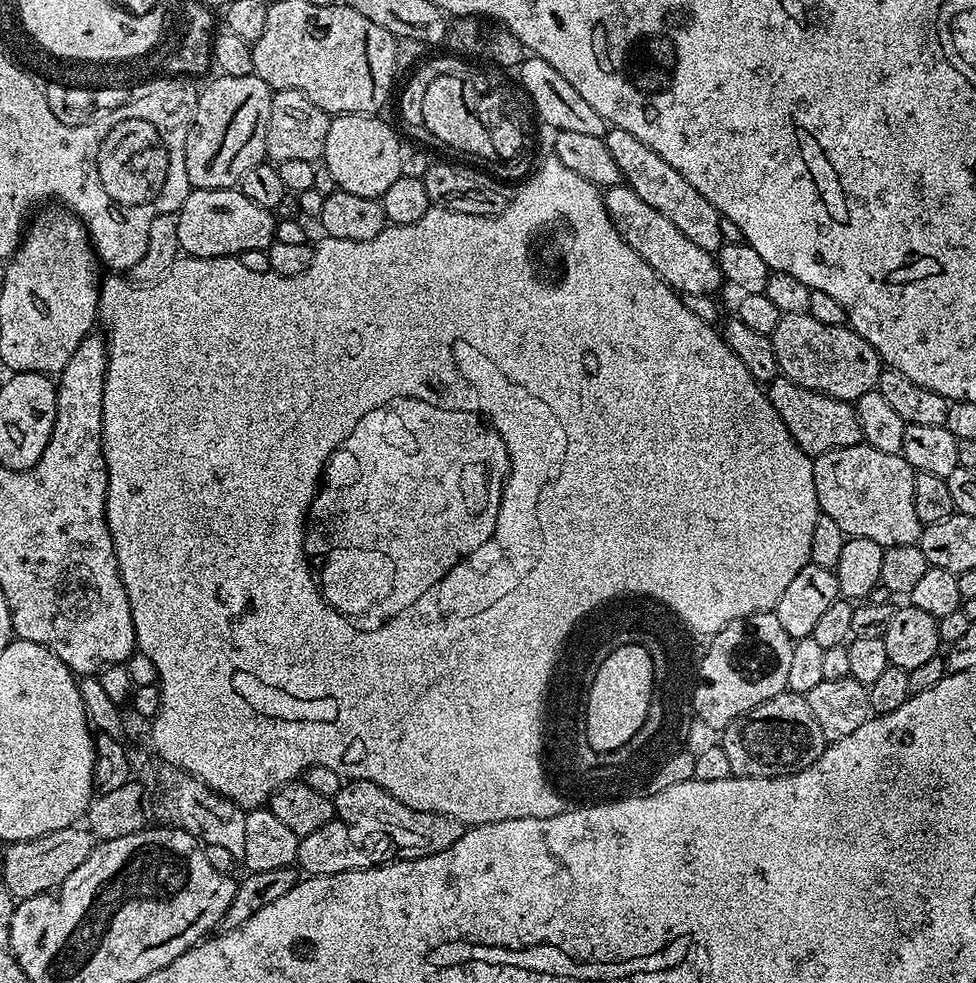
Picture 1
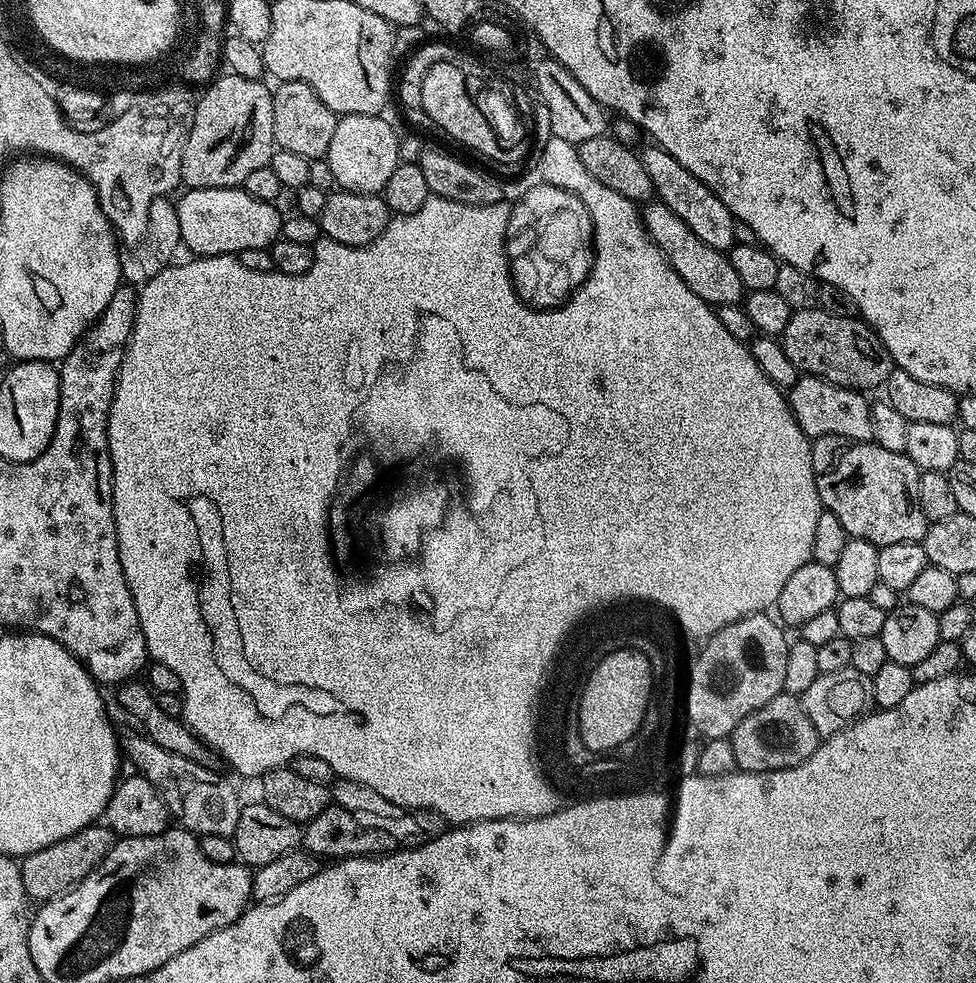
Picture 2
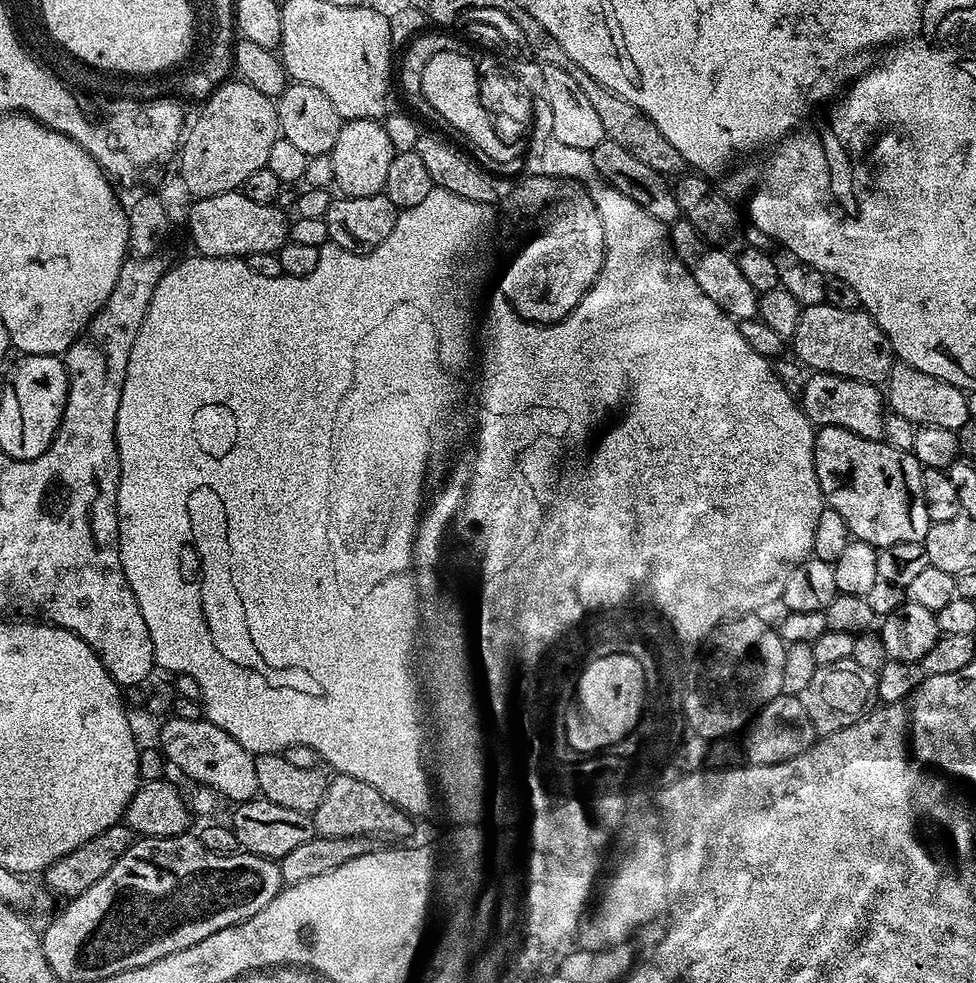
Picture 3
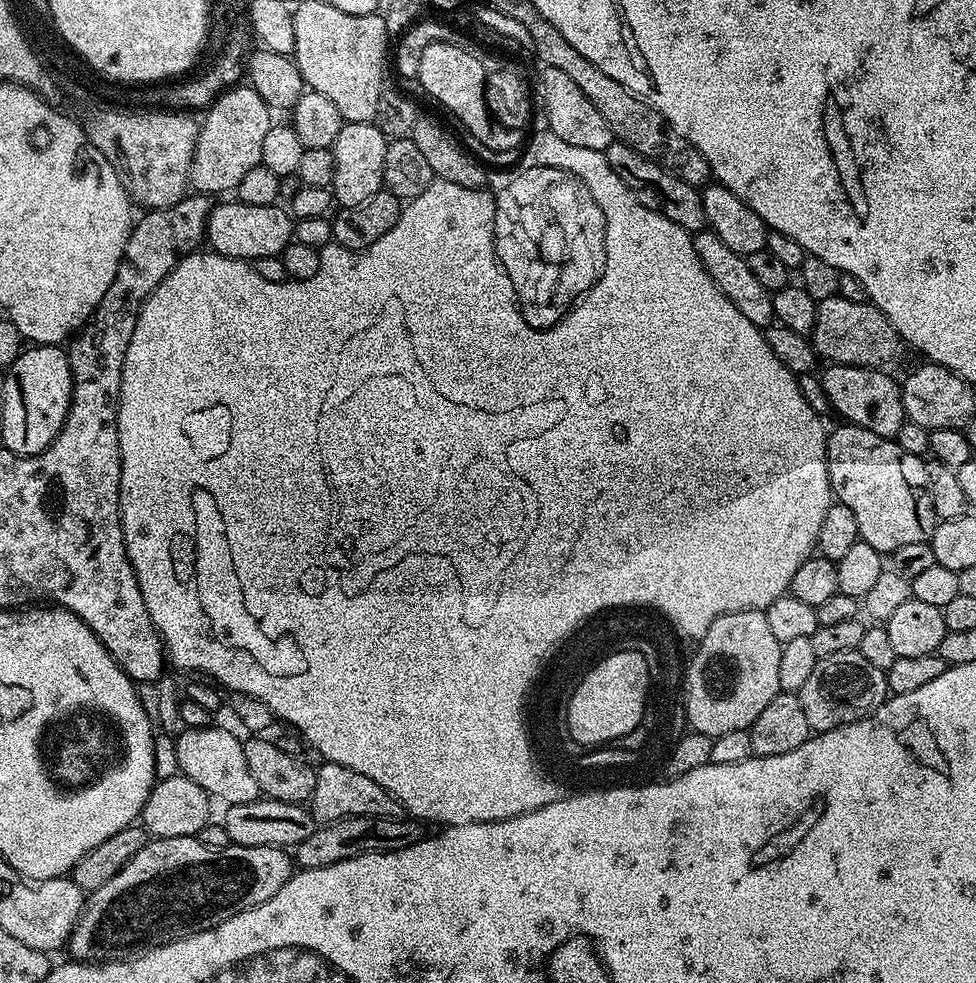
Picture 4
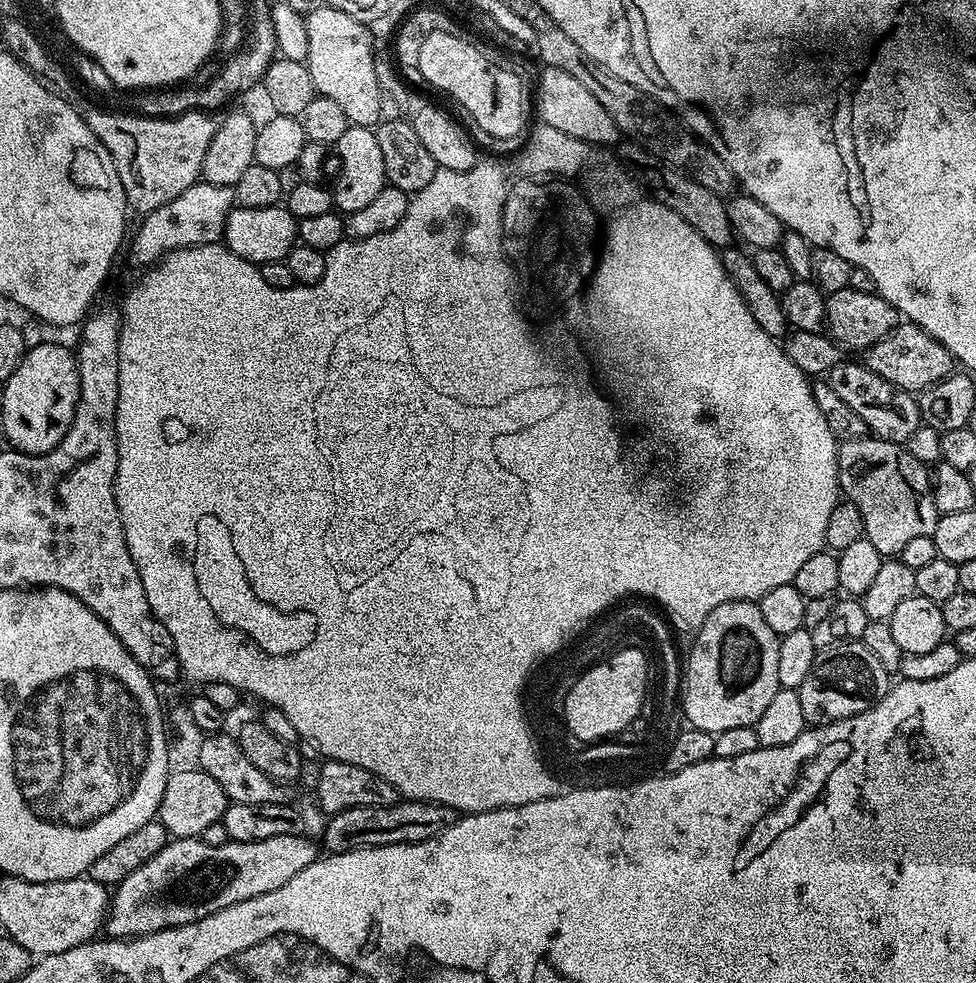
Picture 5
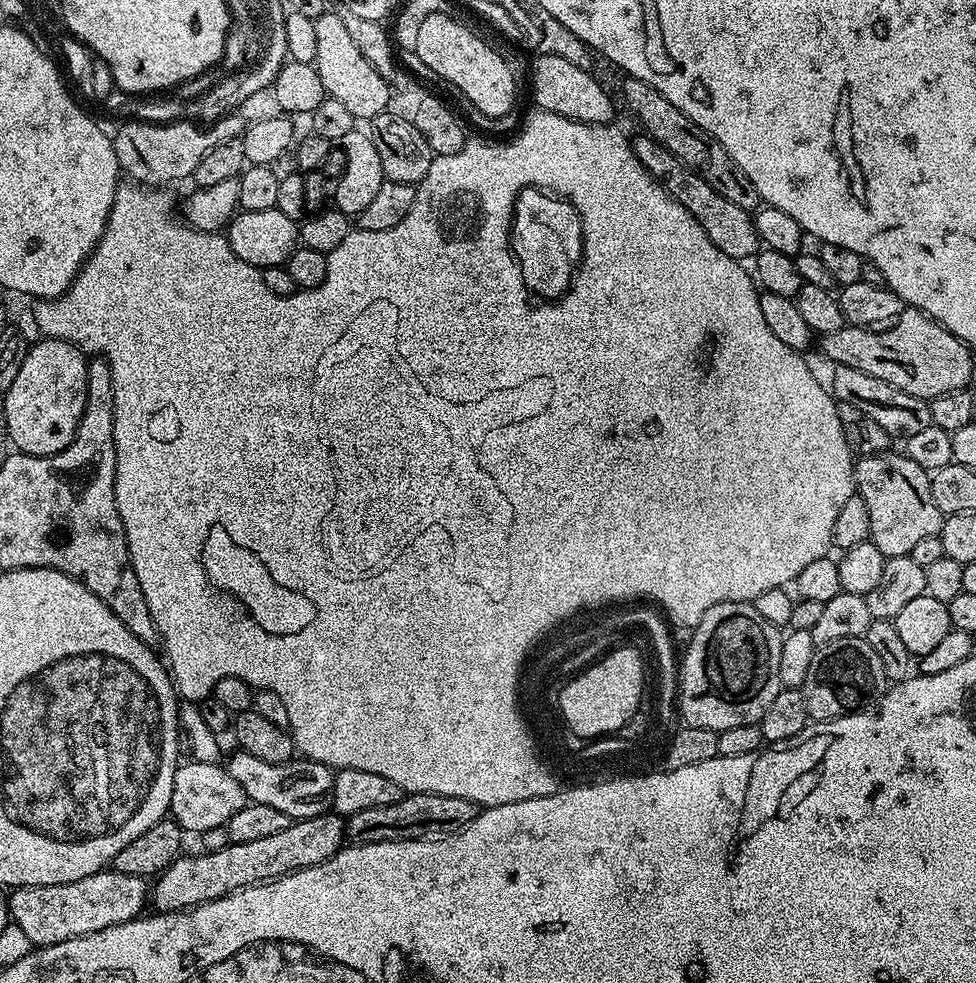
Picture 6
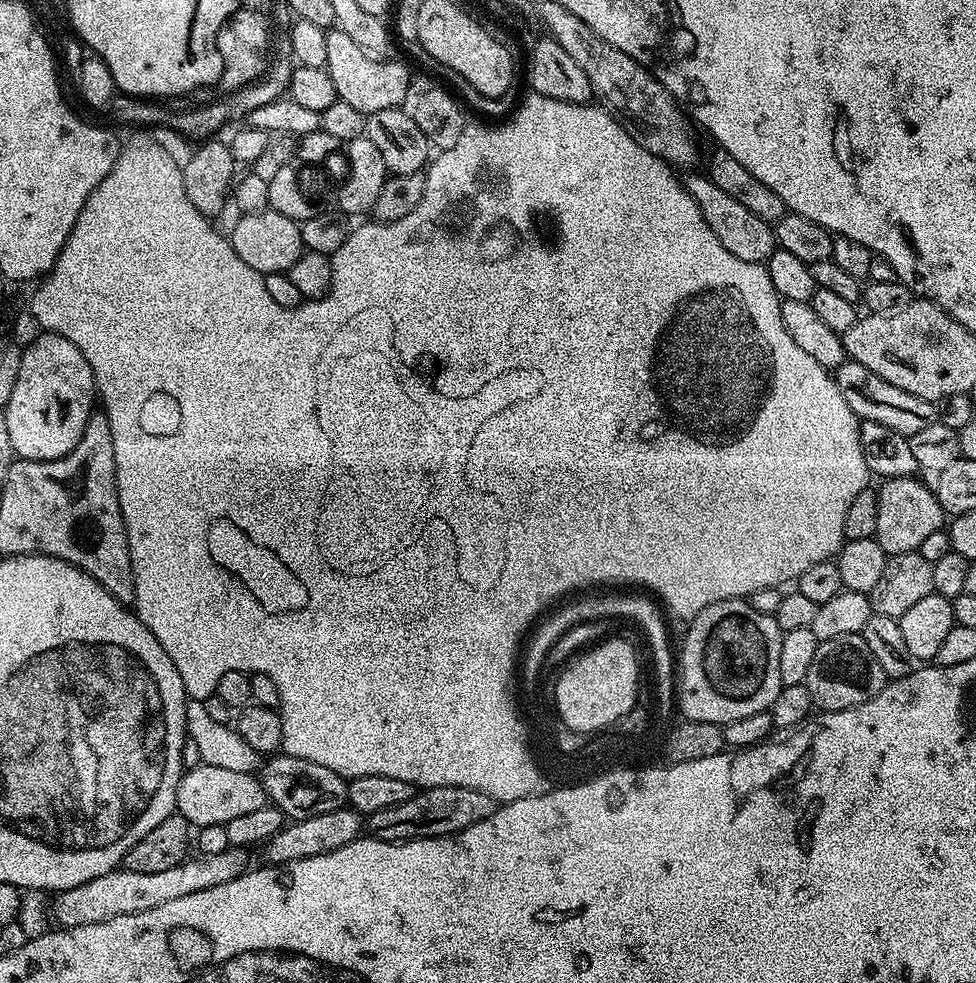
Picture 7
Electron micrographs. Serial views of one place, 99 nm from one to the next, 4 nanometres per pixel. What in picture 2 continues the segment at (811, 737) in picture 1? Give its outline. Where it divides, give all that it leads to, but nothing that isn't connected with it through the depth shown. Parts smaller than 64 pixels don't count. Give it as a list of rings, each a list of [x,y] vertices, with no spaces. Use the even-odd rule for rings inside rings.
[[[781,694],[770,698],[766,706],[746,714],[732,731],[736,766],[742,772],[773,772],[786,770],[806,762],[820,745],[821,736],[814,730],[814,722],[806,718],[803,703],[797,697]]]

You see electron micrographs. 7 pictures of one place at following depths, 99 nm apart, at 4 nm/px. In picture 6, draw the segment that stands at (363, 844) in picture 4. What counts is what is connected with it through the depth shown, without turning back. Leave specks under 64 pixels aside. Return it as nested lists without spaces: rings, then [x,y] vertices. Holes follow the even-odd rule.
[[[413,792],[394,802],[394,806],[373,806],[371,810],[358,810],[358,814],[347,817],[346,840],[352,846],[387,840],[439,840],[441,836],[466,827],[476,817],[477,811],[478,806],[466,798]]]

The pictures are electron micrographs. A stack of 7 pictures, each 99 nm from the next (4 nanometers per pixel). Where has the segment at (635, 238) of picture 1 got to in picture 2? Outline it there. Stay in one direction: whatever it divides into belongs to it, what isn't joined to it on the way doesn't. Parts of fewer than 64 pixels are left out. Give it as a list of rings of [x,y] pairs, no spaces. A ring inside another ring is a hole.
[[[648,202],[643,205],[642,219],[644,228],[648,232],[648,237],[656,243],[658,250],[662,250],[664,257],[674,266],[678,278],[698,294],[707,304],[719,306],[722,304],[740,304],[746,295],[746,289],[742,286],[742,278],[738,278],[738,273],[734,271],[734,266],[730,266],[727,255],[714,246],[706,246],[670,206],[659,202]]]

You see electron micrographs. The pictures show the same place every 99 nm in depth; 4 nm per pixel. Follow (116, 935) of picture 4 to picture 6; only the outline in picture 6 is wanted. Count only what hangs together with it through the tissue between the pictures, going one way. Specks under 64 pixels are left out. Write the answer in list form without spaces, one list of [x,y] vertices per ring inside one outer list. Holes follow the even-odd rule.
[[[329,810],[314,818],[293,820],[290,826],[286,826],[286,830],[278,830],[278,834],[269,834],[267,838],[257,838],[255,842],[229,842],[222,850],[201,851],[200,856],[181,854],[168,869],[155,877],[150,888],[150,904],[156,912],[183,912],[195,904],[229,896],[251,884],[277,880],[279,876],[318,866],[345,847],[345,844],[345,817]]]

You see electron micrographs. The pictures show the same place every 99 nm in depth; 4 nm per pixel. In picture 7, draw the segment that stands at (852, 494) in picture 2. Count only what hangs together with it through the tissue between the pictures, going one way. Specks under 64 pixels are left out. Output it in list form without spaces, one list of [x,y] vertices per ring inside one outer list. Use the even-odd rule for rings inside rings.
[[[903,476],[893,480],[884,480],[881,485],[876,493],[878,526],[874,538],[887,556],[917,551],[922,546],[922,542],[930,534],[934,534],[934,530],[945,527],[946,513],[936,501],[935,491],[929,485],[927,488],[920,478]]]

